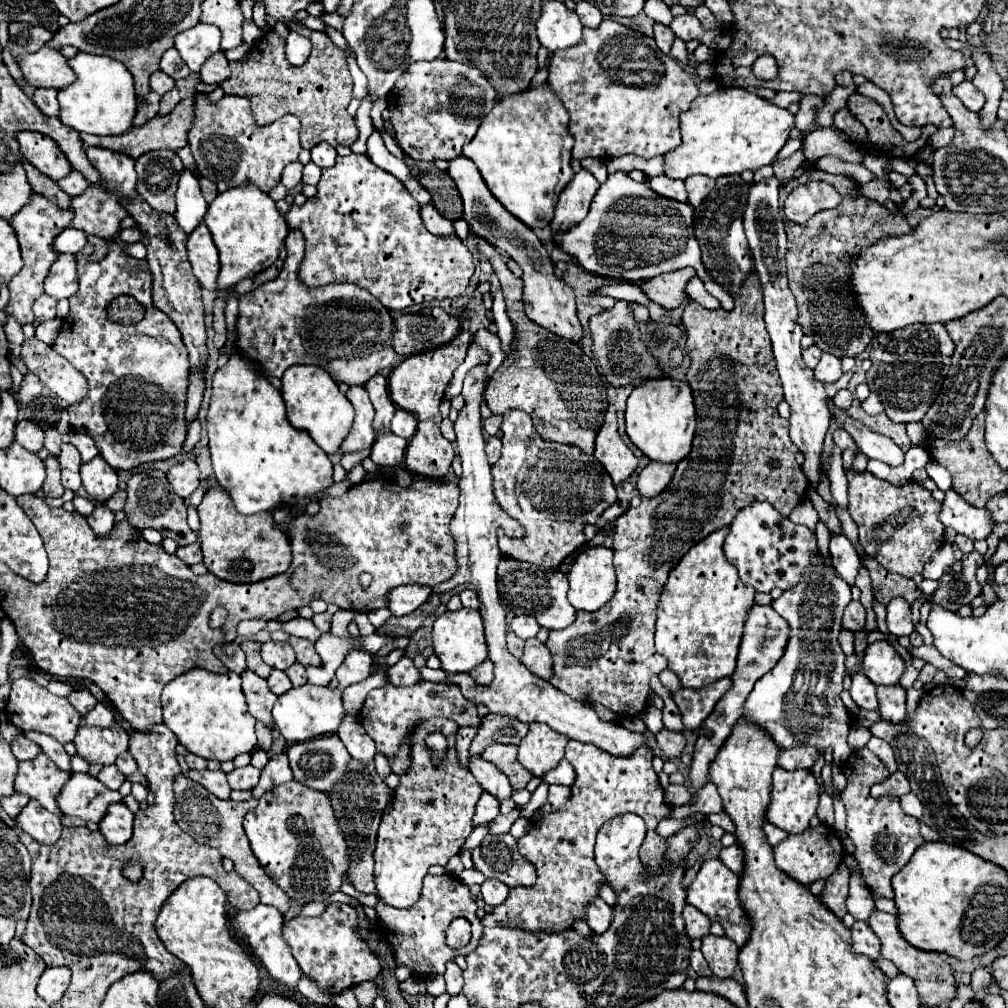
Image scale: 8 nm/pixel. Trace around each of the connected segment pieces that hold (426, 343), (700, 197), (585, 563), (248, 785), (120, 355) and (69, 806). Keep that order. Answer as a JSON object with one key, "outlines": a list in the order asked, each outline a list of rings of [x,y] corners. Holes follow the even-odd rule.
{"outlines":[[[[440,311],[438,317],[428,319],[410,319],[410,315],[404,315],[402,319],[400,315],[394,325],[392,347],[404,357],[446,345],[454,339],[454,335],[458,335],[460,329],[458,319],[446,311]]],[[[692,175],[684,183],[686,183],[686,189],[688,189],[688,203],[692,207],[698,207],[706,199],[706,195],[714,189],[716,181],[706,177],[706,175]]],[[[594,547],[580,553],[568,571],[568,601],[582,611],[598,611],[616,589],[616,573],[610,547]]],[[[248,765],[228,773],[228,783],[232,789],[254,789],[260,779],[260,769]]],[[[110,241],[110,253],[104,261],[90,261],[92,245],[88,243],[78,257],[78,277],[80,289],[72,295],[70,313],[66,315],[62,329],[52,345],[52,349],[66,357],[74,369],[78,369],[88,379],[88,397],[68,407],[70,425],[74,431],[84,433],[94,439],[100,455],[116,469],[116,471],[132,471],[138,465],[150,461],[162,461],[180,455],[182,443],[186,439],[186,423],[184,423],[184,407],[186,407],[186,389],[188,389],[188,351],[182,343],[182,335],[174,321],[152,305],[152,277],[146,269],[146,261],[138,261],[126,255],[118,243]],[[120,295],[134,297],[144,309],[146,315],[136,325],[122,325],[108,319],[108,305],[112,299]]],[[[72,773],[58,793],[58,809],[64,815],[74,815],[94,823],[100,823],[108,805],[118,801],[122,801],[118,791],[106,789],[96,777],[88,773]]]]}

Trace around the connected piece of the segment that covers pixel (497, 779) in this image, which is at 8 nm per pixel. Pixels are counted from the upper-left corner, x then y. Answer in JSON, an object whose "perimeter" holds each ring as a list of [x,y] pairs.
{"perimeter":[[[470,755],[468,769],[476,777],[476,781],[482,785],[482,789],[496,795],[500,801],[512,797],[512,787],[510,787],[508,777],[502,771],[498,771],[498,767],[482,759],[480,755]]]}

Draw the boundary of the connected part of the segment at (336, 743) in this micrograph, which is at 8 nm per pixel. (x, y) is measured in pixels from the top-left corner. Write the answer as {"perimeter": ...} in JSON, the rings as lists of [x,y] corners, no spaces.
{"perimeter":[[[324,735],[306,743],[292,743],[286,749],[294,779],[318,789],[330,791],[346,773],[350,753],[338,735]]]}

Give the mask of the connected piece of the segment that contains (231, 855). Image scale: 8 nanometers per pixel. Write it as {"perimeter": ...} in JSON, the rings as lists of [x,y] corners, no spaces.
{"perimeter":[[[178,775],[176,783],[174,783],[174,793],[176,793],[176,807],[174,807],[174,817],[178,821],[178,825],[182,827],[182,831],[186,831],[188,835],[192,835],[198,843],[216,847],[224,857],[234,861],[234,869],[258,891],[260,895],[260,903],[264,905],[274,905],[282,915],[286,915],[288,907],[290,907],[290,897],[262,871],[262,865],[258,863],[258,859],[254,859],[254,853],[248,845],[248,837],[242,829],[242,821],[244,815],[248,811],[254,811],[256,807],[256,799],[248,799],[242,803],[236,801],[222,801],[218,797],[214,797],[212,793],[208,793],[206,789],[202,789],[198,783],[190,781],[186,775]]]}

